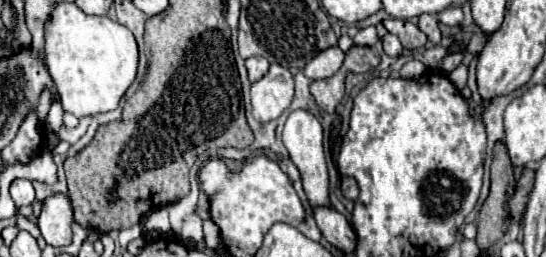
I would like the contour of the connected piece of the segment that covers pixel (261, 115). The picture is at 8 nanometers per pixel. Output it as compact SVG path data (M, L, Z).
M272 63L270 71L256 83L252 83L252 113L258 123L268 123L278 119L284 109L288 109L294 97L292 73Z

